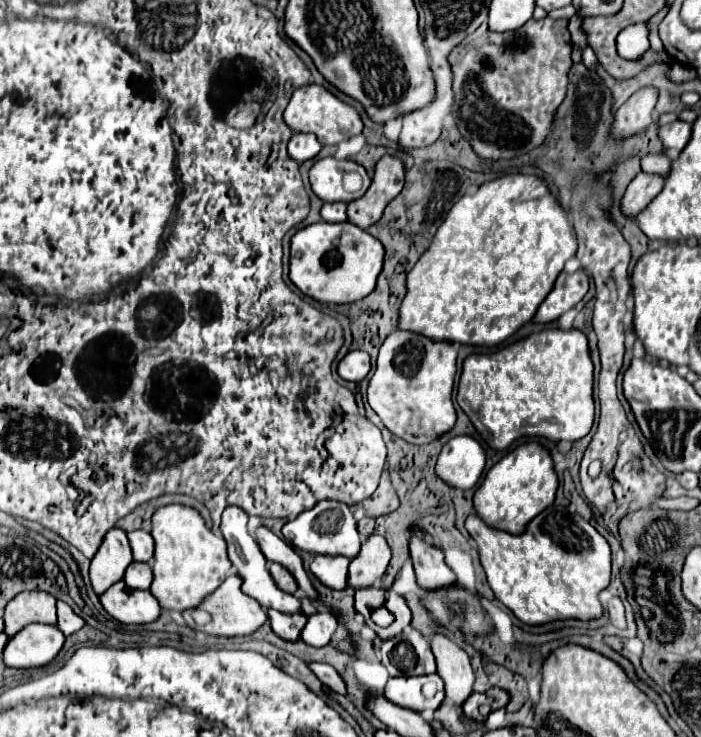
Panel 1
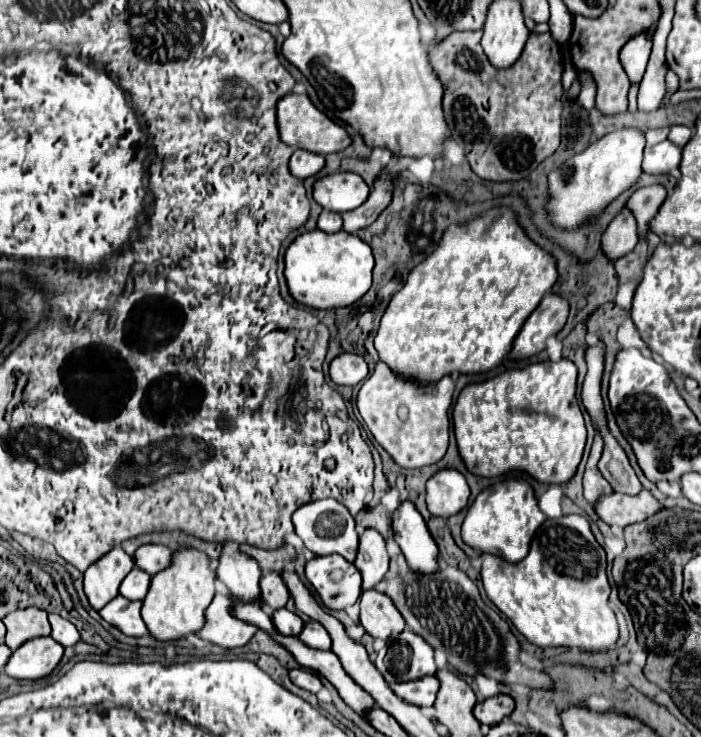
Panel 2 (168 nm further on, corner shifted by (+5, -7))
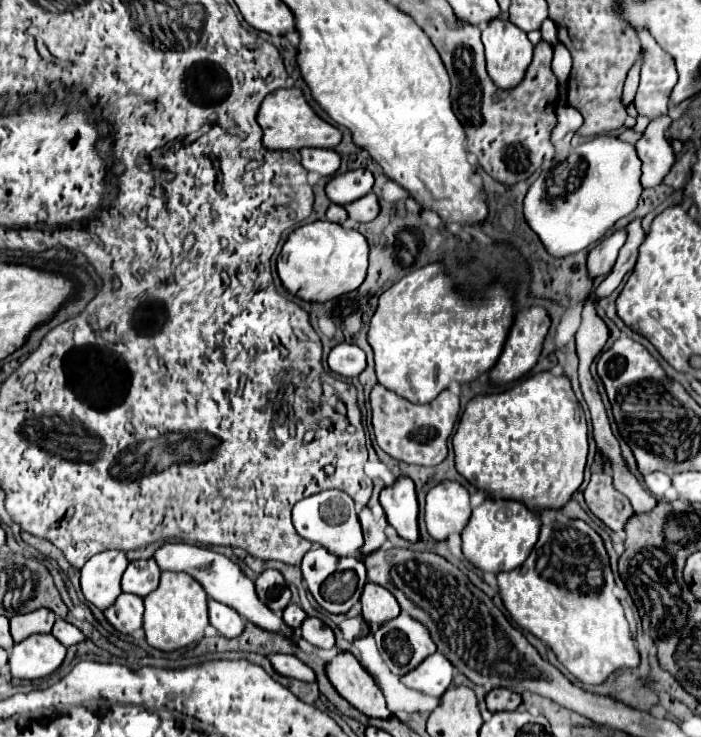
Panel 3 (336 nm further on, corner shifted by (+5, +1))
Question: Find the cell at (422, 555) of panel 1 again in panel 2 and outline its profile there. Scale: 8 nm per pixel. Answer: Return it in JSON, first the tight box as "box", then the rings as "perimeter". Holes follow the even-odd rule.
{"box":[391,500,437,574],"perimeter":[[[405,500],[391,516],[393,538],[399,544],[401,552],[407,558],[407,564],[413,572],[433,574],[437,570],[437,544],[431,538],[423,516],[417,508]]]}

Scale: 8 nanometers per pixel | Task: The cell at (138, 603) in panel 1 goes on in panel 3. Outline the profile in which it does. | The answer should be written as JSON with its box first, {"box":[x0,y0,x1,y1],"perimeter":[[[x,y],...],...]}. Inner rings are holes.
{"box":[105,594,143,634],"perimeter":[[[119,594],[115,604],[105,610],[105,618],[123,634],[131,634],[143,624],[143,598],[135,594]]]}

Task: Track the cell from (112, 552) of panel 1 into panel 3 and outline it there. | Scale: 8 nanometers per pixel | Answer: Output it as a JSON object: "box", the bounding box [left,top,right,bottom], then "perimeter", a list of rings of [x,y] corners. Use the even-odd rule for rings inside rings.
{"box":[81,550,129,610],"perimeter":[[[105,550],[87,560],[81,568],[83,596],[105,610],[121,594],[121,576],[129,560],[123,550]]]}

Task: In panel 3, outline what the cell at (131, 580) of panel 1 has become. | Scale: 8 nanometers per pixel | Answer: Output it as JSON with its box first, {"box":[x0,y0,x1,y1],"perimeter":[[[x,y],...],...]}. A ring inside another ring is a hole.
{"box":[121,560,161,596],"perimeter":[[[155,560],[129,562],[129,566],[123,574],[123,580],[121,580],[121,588],[123,588],[123,592],[147,596],[159,584],[159,574],[161,574],[161,570],[155,564]]]}

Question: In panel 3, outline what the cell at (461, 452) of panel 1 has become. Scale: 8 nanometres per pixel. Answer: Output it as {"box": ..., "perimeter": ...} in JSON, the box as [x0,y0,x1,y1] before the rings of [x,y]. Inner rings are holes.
{"box":[425,480,471,540],"perimeter":[[[441,480],[427,494],[425,522],[435,540],[445,540],[453,532],[461,532],[471,516],[469,492],[457,480]]]}

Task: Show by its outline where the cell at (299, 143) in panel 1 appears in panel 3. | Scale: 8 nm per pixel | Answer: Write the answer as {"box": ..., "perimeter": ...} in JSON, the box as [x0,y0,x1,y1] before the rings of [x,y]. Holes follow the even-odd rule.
{"box":[301,148,341,176],"perimeter":[[[303,148],[301,154],[301,166],[309,172],[317,172],[319,176],[331,176],[339,168],[341,156],[335,150],[323,150],[323,148]]]}

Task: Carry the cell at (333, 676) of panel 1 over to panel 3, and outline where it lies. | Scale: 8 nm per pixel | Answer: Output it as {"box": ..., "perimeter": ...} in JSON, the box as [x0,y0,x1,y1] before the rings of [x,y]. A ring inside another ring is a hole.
{"box":[269,654,317,682],"perimeter":[[[277,654],[277,656],[269,656],[273,668],[283,674],[283,676],[289,676],[289,678],[295,678],[295,680],[303,680],[303,682],[317,682],[315,678],[315,672],[303,664],[299,658],[295,656],[289,656],[289,654]]]}

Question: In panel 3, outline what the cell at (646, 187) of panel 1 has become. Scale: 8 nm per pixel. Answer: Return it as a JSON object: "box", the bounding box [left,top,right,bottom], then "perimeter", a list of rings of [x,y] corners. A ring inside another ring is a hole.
{"box":[587,228,627,278],"perimeter":[[[617,228],[607,238],[603,238],[599,244],[595,244],[593,250],[589,250],[587,268],[589,268],[591,278],[607,276],[613,270],[615,260],[619,256],[619,250],[625,244],[625,240],[627,240],[625,228]]]}

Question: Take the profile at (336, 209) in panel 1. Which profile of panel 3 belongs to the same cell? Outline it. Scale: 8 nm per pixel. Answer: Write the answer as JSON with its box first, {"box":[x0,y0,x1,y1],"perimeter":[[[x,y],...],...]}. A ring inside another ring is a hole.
{"box":[327,204,347,224],"perimeter":[[[331,204],[329,210],[327,210],[327,220],[337,222],[337,224],[343,224],[343,222],[347,220],[347,212],[345,212],[345,208],[339,206],[339,204]]]}

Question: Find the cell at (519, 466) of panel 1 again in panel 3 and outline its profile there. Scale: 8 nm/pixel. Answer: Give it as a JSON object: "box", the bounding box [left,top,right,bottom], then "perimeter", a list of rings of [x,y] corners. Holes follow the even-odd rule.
{"box":[461,498,541,574],"perimeter":[[[485,498],[479,506],[473,508],[467,528],[461,532],[463,554],[477,568],[493,574],[501,570],[513,570],[527,560],[531,548],[537,542],[539,526],[541,526],[539,512],[527,508],[527,504],[519,500]]]}

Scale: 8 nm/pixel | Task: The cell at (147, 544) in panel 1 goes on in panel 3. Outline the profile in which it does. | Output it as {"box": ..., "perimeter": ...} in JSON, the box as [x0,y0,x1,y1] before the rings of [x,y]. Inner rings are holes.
{"box":[153,542,301,644],"perimeter":[[[167,542],[163,546],[157,548],[157,552],[153,554],[153,560],[157,562],[157,566],[161,570],[171,570],[171,572],[187,572],[191,574],[195,580],[199,580],[199,584],[205,588],[207,596],[217,600],[217,602],[223,602],[227,606],[231,606],[233,610],[237,610],[245,620],[257,624],[259,628],[267,630],[267,632],[273,632],[273,634],[279,634],[287,640],[291,640],[293,644],[301,644],[301,636],[283,622],[283,618],[279,618],[273,610],[269,610],[257,596],[255,592],[255,584],[251,578],[247,578],[241,568],[231,562],[227,556],[223,554],[217,554],[217,552],[211,552],[207,548],[199,548],[199,546],[191,546],[191,544],[183,544],[183,542]]]}

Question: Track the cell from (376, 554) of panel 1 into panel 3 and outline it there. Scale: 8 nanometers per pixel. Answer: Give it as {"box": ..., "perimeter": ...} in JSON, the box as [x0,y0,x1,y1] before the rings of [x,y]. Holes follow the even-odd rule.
{"box":[359,508,387,556],"perimeter":[[[363,508],[359,512],[359,522],[361,522],[363,534],[365,534],[365,544],[359,548],[359,554],[367,556],[367,554],[377,552],[387,542],[387,536],[385,536],[387,520],[385,518],[375,520],[375,516],[371,514],[371,510],[369,508]]]}

